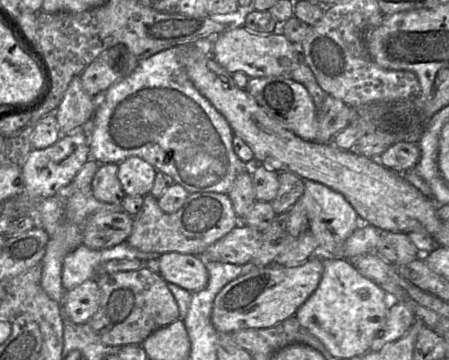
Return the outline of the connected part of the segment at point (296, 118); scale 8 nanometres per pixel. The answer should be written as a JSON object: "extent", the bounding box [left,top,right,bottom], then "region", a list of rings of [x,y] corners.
{"extent":[244,76,317,141],"region":[[[271,76],[249,79],[244,90],[283,127],[305,141],[317,140],[317,108],[303,85],[289,77]]]}

